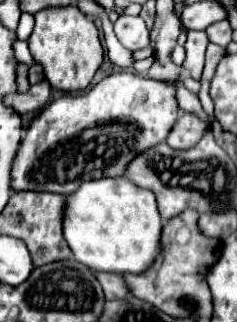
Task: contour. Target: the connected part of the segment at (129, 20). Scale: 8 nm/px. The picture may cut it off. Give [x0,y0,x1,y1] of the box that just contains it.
[115,17,149,51]

